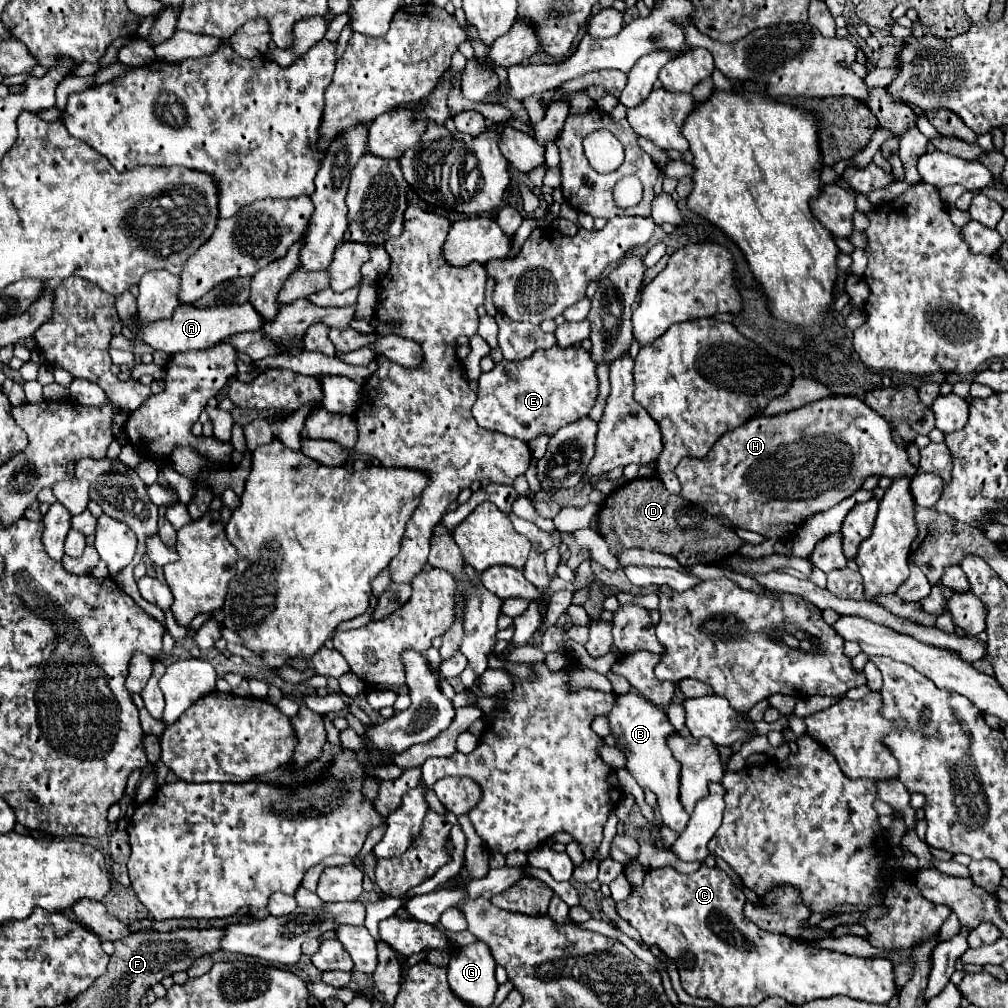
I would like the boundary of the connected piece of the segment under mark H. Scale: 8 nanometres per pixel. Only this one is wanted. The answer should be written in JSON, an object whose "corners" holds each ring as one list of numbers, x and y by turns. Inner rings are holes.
{"corners":[[849,395,849,397,827,397,827,399,821,399,821,401,815,401,815,403,809,403,805,407,799,407,799,409,793,409,793,411,787,411,787,413,779,413,779,415,771,415,771,417,765,417,765,415,759,415,759,417,753,417,749,419,749,423,745,423,743,427,737,427,733,431,727,431,719,441,717,445,713,445,713,449,709,451,709,455,705,459,681,459,681,463,675,467,675,475,679,477,681,481,681,495,691,501,691,503,697,503,701,505,705,511,709,511,713,517,725,517,729,519,735,527,739,529,747,529,747,531,755,531,759,535,763,535,765,539,777,539,777,541,791,541,797,533,797,529,805,523,807,517,813,517,817,515,819,511,827,511,829,507,837,505,839,501,843,501,845,497,853,495,857,489,861,489,863,481,867,477,901,477,901,475,907,475,907,477,913,477,917,473,917,469,909,463,907,459,907,451,903,447,899,447,893,437,891,437,891,427,889,423,879,415,875,413,867,403,863,403,859,397,855,395]]}

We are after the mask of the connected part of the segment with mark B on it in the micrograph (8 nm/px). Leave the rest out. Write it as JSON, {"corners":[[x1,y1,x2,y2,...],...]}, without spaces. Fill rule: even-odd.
{"corners":[[625,693,615,697,615,705,607,715,611,735,617,739,617,749,621,749,627,757,625,769,633,775,633,779,641,785,641,789,649,789,659,799,659,813,663,817,663,823,669,825,673,831,681,833,689,821,687,811,683,809,679,801,679,773,681,763,675,761,667,747,667,739,677,733,673,725,669,723,663,709,649,703,645,697,637,693]]}

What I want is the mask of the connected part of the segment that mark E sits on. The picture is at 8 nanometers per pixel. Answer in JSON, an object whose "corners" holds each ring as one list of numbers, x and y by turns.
{"corners":[[551,347,547,351,535,351,531,357,523,361,501,361,495,365,493,371,481,373,478,380,477,399,473,405,473,417,479,427,487,431,497,431,515,439,523,439,529,443,539,435,555,435,557,429,579,421,581,417,589,415,591,407,595,405,599,395,599,379,595,375,595,361,591,353,583,347]]}

